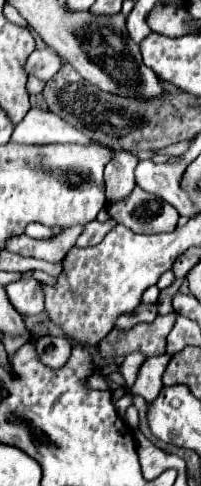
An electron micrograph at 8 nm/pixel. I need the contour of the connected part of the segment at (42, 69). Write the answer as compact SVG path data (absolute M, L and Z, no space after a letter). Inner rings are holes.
M51 48L35 50L23 66L23 70L27 70L29 76L37 76L43 82L53 78L59 68L61 68L61 58Z

